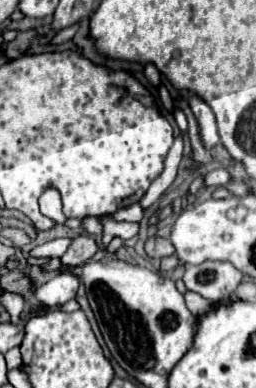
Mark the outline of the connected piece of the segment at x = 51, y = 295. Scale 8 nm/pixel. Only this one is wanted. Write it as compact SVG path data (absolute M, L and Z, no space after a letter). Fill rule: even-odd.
M59 273L45 285L37 287L35 297L37 297L37 301L45 303L47 307L59 307L59 305L75 299L77 289L79 289L79 279L75 279L75 275Z

